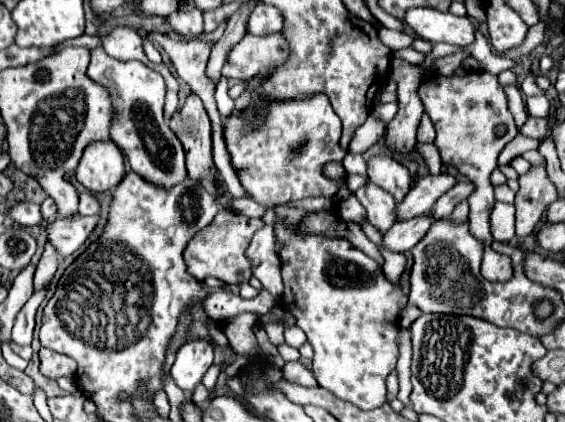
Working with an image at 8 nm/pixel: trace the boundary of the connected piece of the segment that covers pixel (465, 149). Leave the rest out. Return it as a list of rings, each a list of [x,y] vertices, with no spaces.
[[[471,71],[463,77],[431,75],[421,85],[419,95],[437,131],[433,143],[441,153],[441,161],[445,165],[453,165],[475,187],[469,195],[471,233],[481,239],[485,247],[491,247],[493,237],[489,233],[489,213],[493,209],[495,197],[489,177],[497,167],[497,155],[501,153],[501,149],[519,133],[513,115],[507,109],[505,91],[499,85],[497,75],[491,75],[487,71]]]

